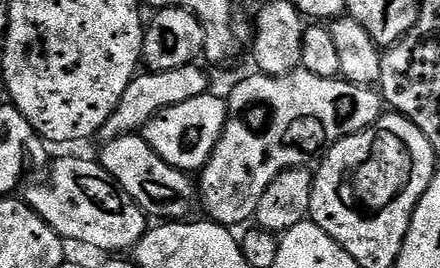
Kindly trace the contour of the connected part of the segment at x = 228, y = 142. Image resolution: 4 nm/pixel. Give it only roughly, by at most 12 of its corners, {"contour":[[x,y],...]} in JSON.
{"contour":[[254,74],[197,179],[206,218],[254,220],[282,171],[385,111],[378,90]]}

